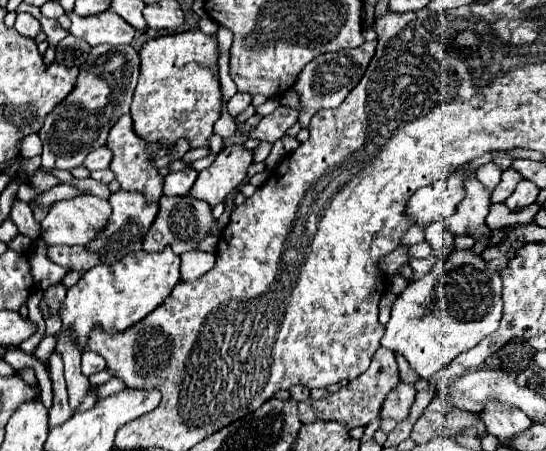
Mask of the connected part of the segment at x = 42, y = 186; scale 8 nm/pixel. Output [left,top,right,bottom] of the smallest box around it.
[30,170,60,192]

